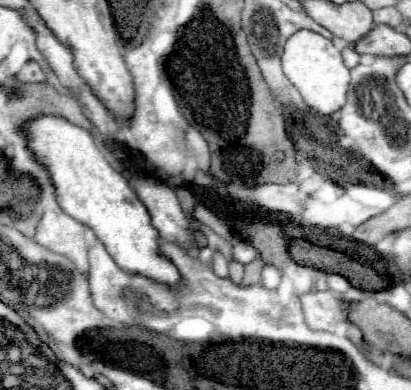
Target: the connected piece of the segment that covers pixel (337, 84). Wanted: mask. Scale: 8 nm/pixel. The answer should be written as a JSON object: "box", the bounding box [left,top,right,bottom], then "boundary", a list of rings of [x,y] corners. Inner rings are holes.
{"box":[282,29,350,115],"boundary":[[[310,29],[296,31],[284,45],[282,67],[284,67],[284,75],[300,91],[302,99],[312,109],[316,109],[318,113],[330,115],[330,113],[338,111],[346,103],[350,71],[342,63],[340,49],[330,39],[326,39],[324,35],[320,35],[316,31],[310,31]]]}

